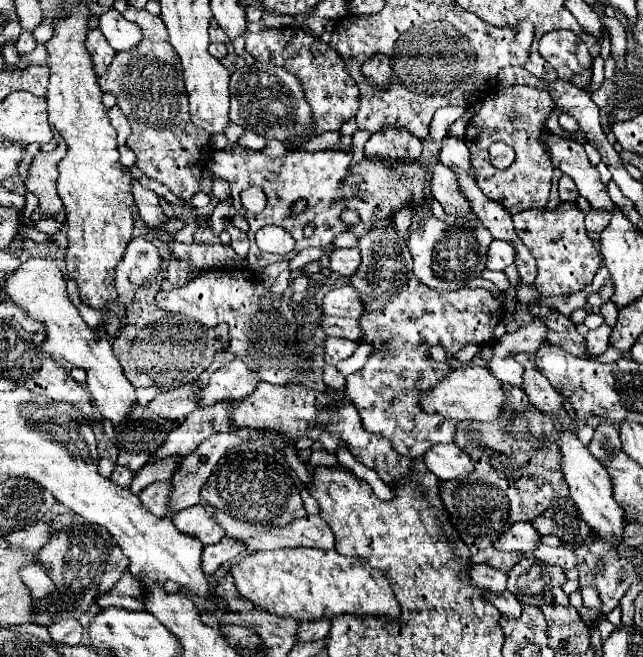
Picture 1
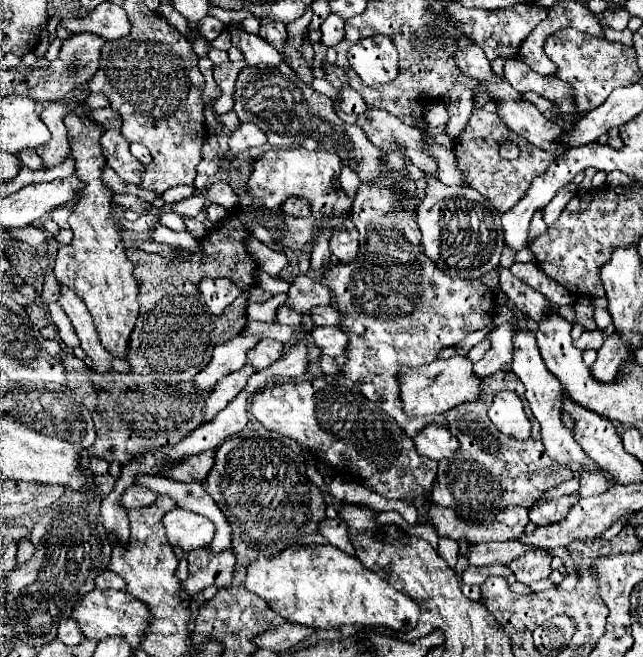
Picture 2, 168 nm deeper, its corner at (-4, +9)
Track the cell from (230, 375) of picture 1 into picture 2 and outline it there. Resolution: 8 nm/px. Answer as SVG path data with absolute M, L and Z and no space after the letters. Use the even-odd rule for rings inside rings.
M263 339L247 353L247 363L251 363L257 371L267 369L277 359L281 359L281 351L283 351L283 343L275 339Z

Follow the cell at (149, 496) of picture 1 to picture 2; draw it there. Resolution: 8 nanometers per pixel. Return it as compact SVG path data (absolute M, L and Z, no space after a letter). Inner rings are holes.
M133 485L125 491L123 495L123 505L127 509L139 509L139 507L149 507L151 503L155 503L157 495L147 491L147 487L139 487L139 485Z

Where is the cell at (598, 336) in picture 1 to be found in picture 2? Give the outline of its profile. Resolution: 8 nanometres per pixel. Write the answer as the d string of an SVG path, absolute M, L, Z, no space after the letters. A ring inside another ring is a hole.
M595 329L595 331L585 331L577 341L575 341L575 345L579 347L579 349L599 349L601 345L603 345L603 341L605 341L605 335L603 335L603 329Z

